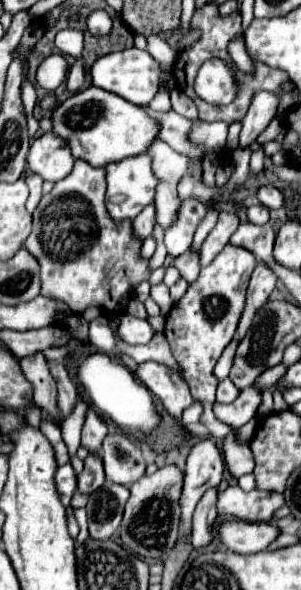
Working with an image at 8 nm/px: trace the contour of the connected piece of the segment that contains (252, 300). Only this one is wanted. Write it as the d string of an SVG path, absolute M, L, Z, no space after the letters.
M257 263L255 271L253 271L253 277L251 277L251 283L247 287L245 309L241 313L241 319L239 319L239 325L237 325L237 333L235 333L235 337L239 341L249 331L249 327L251 327L257 311L263 307L263 303L269 301L269 295L275 289L275 281L277 281L277 277L273 275L273 271L267 269L263 263Z

